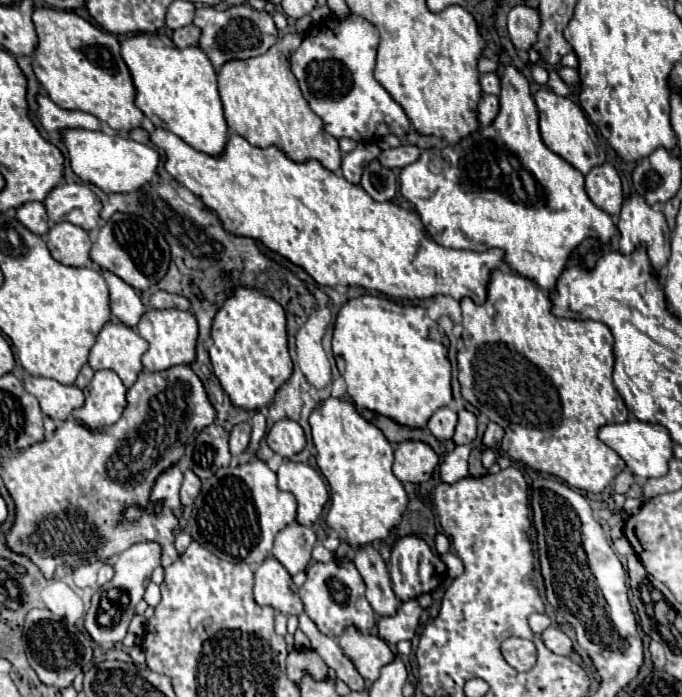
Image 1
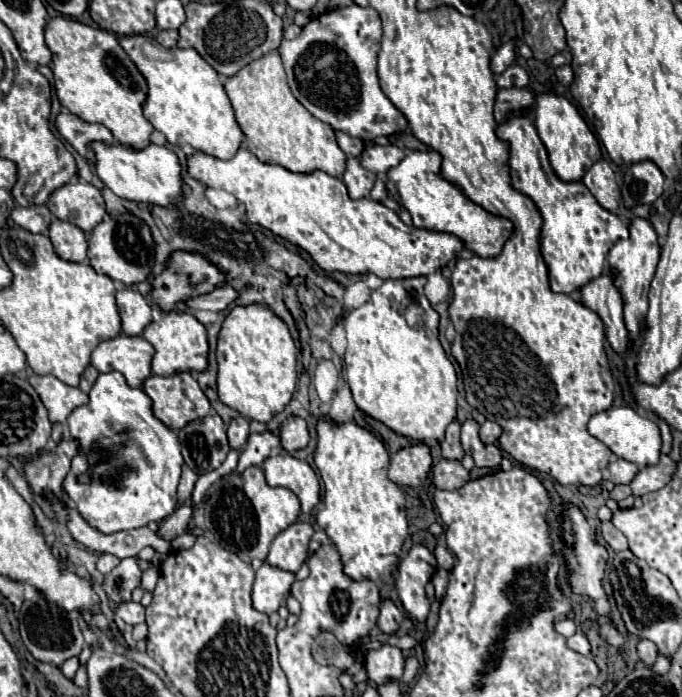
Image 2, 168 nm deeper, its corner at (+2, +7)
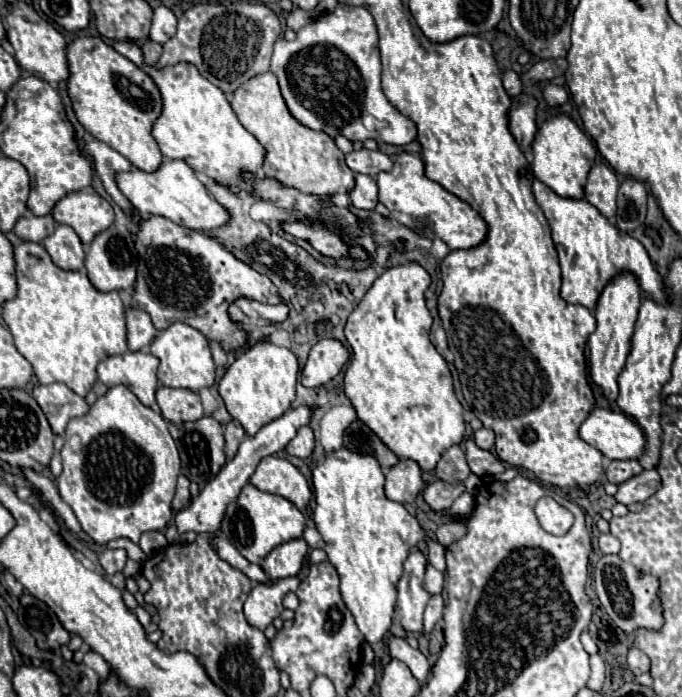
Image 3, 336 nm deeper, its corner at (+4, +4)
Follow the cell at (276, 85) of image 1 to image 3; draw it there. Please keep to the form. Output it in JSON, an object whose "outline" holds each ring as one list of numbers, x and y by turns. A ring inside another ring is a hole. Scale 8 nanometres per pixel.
{"outline":[[273,72,253,76,231,94,231,108,239,122,259,140,267,150,263,160,263,172,269,178,297,188,305,194,339,194,349,192,355,186,355,174,345,164,345,154,339,152,333,138,325,132,311,130,295,120,279,92,279,82]]}

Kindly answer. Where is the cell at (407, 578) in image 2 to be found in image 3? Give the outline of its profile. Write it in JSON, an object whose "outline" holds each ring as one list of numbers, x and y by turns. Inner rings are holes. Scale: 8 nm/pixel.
{"outline":[[415,550,405,560,405,572,397,584,397,604,395,604,395,618,407,632,421,632,423,630,423,612,429,600,429,594,423,590,423,576,425,576,427,560,425,556]]}

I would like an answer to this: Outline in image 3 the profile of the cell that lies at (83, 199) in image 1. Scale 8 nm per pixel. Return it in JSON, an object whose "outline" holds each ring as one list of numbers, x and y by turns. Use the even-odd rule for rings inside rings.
{"outline":[[77,190,63,196,51,210,59,224,71,226,83,244,89,244,99,232,113,224,111,204,95,192]]}

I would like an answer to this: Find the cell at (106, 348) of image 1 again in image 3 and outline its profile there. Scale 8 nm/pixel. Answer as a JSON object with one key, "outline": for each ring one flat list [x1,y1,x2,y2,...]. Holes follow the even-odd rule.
{"outline":[[125,352,107,356,97,366,97,376,105,386,127,386,145,406,155,406,159,360,149,352]]}

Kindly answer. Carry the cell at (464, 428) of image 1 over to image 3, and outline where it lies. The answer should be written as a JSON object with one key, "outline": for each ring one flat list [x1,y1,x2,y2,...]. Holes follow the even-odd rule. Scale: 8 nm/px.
{"outline":[[471,438,465,440,465,456,467,456,467,464,469,464,471,472,475,472,477,476,505,472,505,464,499,458,495,458,489,450,479,448,475,444,475,440,471,440]]}

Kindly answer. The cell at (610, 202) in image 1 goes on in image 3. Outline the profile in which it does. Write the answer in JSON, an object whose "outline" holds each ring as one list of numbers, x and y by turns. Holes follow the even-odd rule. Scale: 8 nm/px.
{"outline":[[595,164,585,184,585,200,591,202,605,218,613,218,617,210,617,190,619,180,615,176,615,170,607,164]]}

